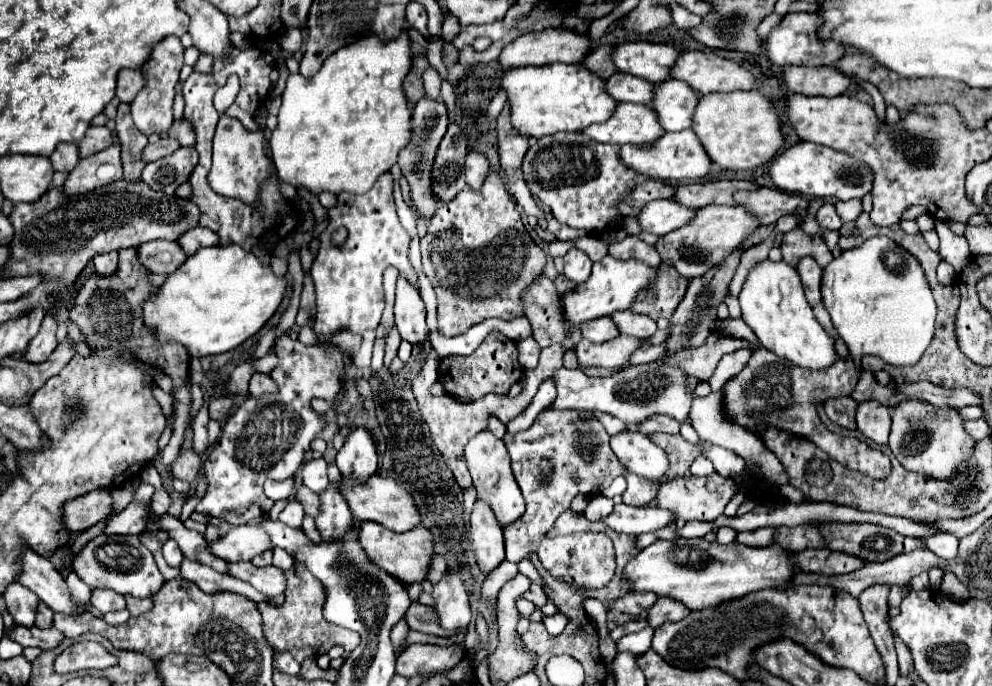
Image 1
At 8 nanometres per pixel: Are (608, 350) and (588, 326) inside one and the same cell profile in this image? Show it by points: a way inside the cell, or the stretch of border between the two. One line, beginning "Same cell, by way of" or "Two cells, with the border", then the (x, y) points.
Two cells, with the border (583, 338), (594, 341), (595, 343), (600, 343), (603, 341), (610, 341), (611, 339), (618, 337), (620, 334)

